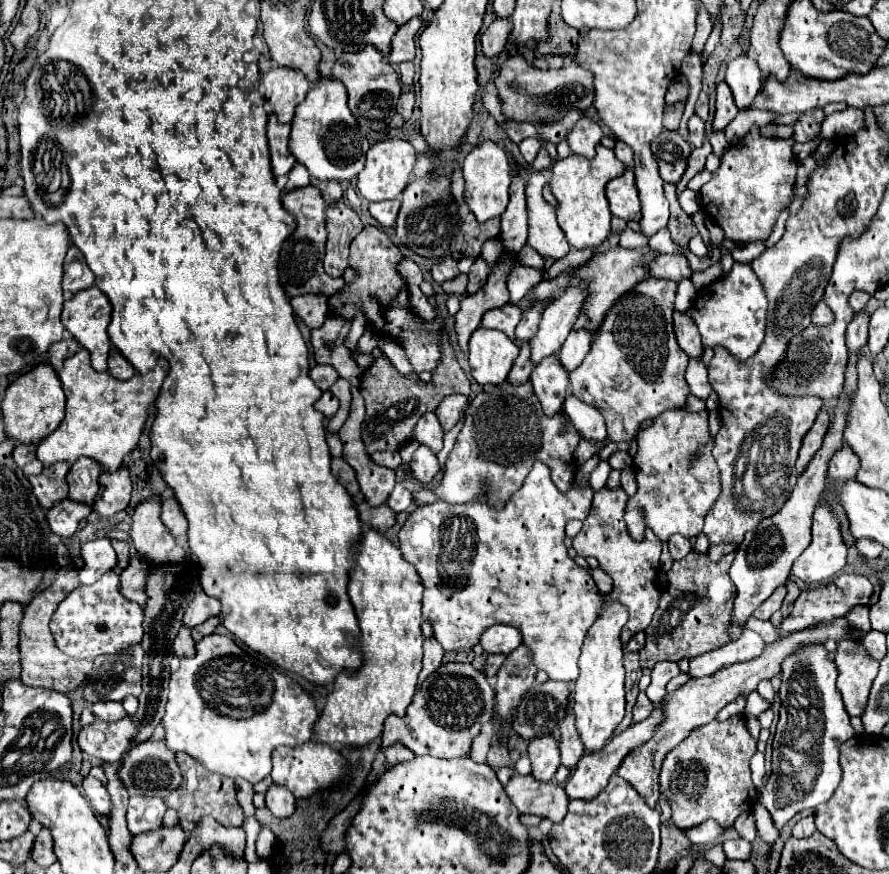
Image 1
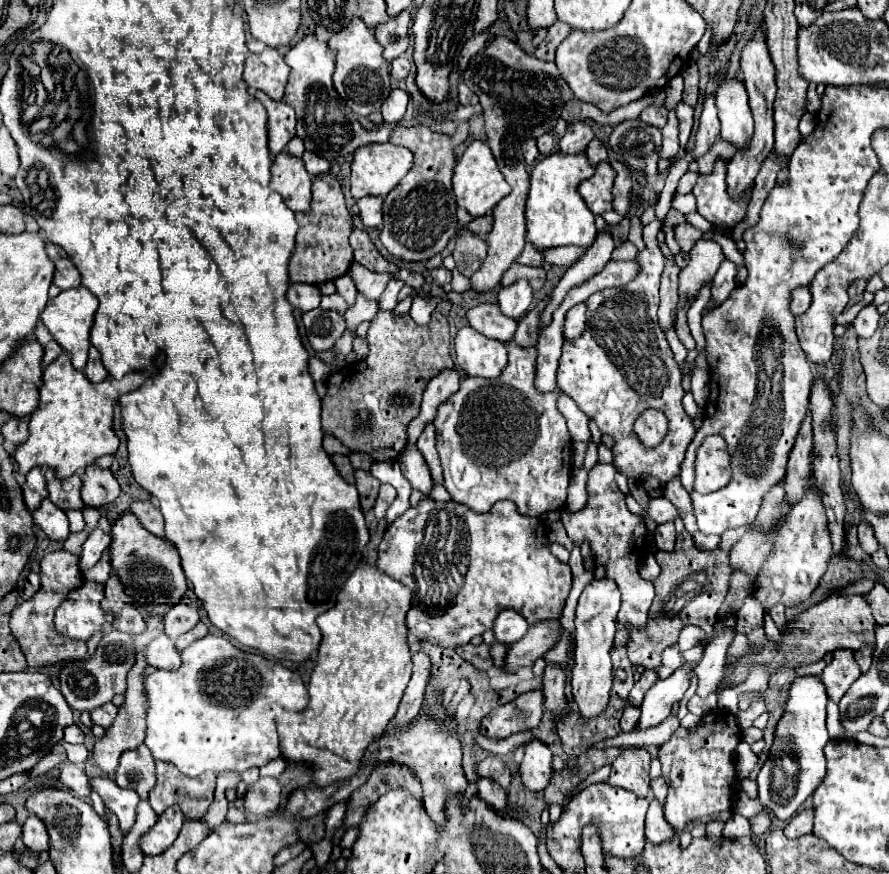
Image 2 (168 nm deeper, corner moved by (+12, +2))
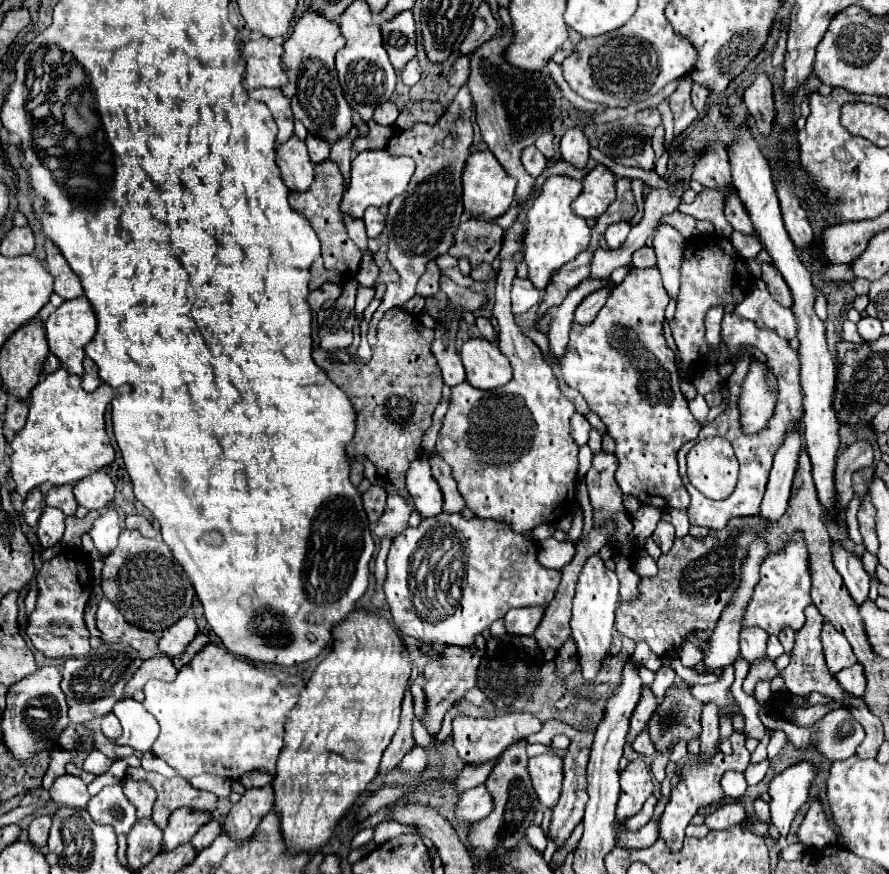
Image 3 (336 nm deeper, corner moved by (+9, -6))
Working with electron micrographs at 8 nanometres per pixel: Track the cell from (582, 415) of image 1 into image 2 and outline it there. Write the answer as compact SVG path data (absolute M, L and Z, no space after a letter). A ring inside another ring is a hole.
M566 394L558 398L558 408L562 416L568 422L568 430L572 434L574 442L590 442L590 428L588 428L588 416L574 404L574 400Z

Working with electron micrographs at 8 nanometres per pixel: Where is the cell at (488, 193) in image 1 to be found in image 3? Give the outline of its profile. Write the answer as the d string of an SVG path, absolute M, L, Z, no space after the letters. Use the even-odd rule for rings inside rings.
M491 150L475 152L469 156L463 170L463 204L467 210L471 210L473 218L495 220L503 216L515 202L515 186L517 180L503 170L503 166L499 164L499 160L493 156Z

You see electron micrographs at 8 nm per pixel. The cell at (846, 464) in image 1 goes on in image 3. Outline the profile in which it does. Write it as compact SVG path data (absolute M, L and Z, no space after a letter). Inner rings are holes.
M799 532L793 534L791 542L785 546L783 552L767 556L761 568L759 586L755 586L755 594L751 596L751 604L747 604L747 614L743 614L743 628L757 626L763 628L767 634L779 634L783 628L801 630L805 622L805 606L811 604L811 576L807 564L807 546Z

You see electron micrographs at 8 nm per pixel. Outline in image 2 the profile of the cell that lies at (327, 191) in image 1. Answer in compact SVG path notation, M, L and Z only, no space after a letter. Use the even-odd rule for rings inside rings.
M304 152L302 162L304 162L304 166L306 166L306 170L308 170L308 174L310 174L312 178L322 176L322 174L330 174L330 162L318 158L318 156L312 154L312 152Z

